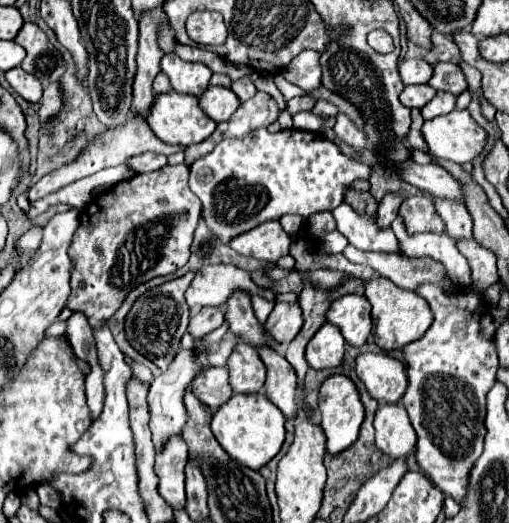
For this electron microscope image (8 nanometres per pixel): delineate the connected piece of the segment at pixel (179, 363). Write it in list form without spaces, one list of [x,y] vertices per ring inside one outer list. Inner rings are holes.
[[[182,349],[174,357],[170,367],[152,381],[150,393],[148,393],[148,407],[150,407],[150,429],[152,429],[152,439],[154,439],[156,451],[160,451],[162,443],[166,443],[166,439],[170,435],[182,433],[182,427],[186,425],[186,419],[188,419],[186,407],[184,407],[184,393],[186,393],[190,381],[194,379],[194,375],[198,375],[202,369],[204,369],[204,365],[196,359],[194,349]]]

